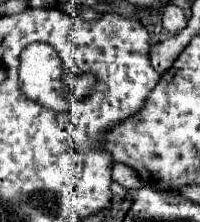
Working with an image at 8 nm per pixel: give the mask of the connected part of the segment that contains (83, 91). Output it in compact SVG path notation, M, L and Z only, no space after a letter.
M87 73L87 75L81 75L81 77L77 77L75 79L75 87L73 87L73 97L75 97L75 101L79 101L81 97L85 97L85 95L89 95L89 87L93 87L93 75L91 73Z

